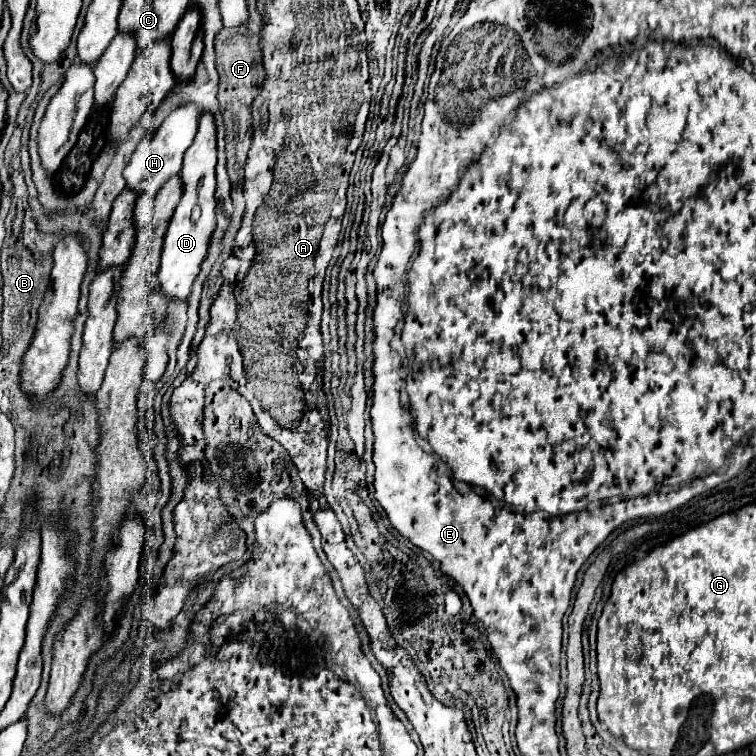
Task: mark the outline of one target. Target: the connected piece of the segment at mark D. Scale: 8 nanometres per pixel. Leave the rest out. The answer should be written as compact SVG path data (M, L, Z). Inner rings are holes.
M204 114L198 122L198 132L192 142L192 146L184 154L184 166L180 170L182 180L182 198L172 214L172 220L168 224L166 236L164 236L164 248L162 248L162 262L158 272L160 290L168 300L182 300L186 302L190 296L192 282L200 270L202 260L208 254L208 240L210 232L214 230L214 210L216 210L216 126L210 114Z

